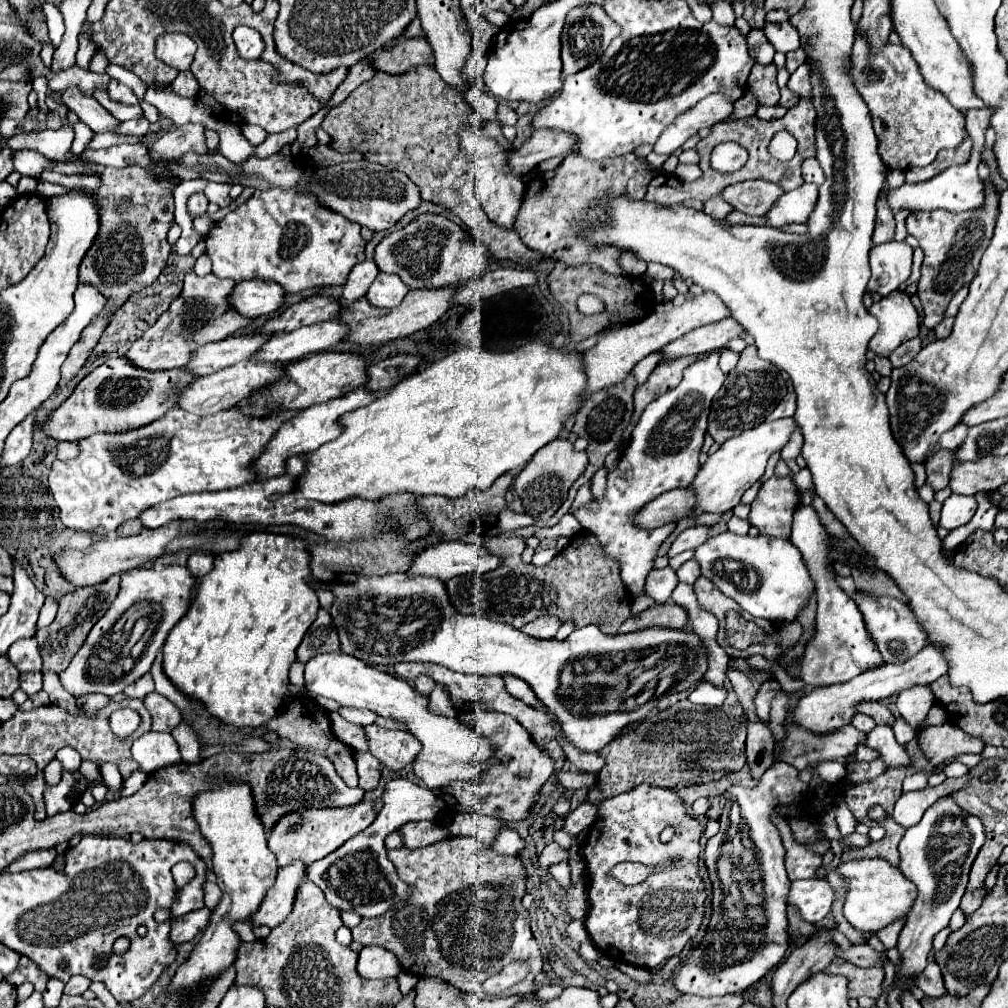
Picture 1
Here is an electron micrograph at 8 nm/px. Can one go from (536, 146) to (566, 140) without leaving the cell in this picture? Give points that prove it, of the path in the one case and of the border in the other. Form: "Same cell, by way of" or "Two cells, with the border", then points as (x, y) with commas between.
Same cell, by way of (559, 146)

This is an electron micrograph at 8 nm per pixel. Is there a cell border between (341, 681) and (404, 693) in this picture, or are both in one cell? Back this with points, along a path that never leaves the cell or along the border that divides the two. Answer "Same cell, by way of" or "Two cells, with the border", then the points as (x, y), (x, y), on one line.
Same cell, by way of (347, 688)

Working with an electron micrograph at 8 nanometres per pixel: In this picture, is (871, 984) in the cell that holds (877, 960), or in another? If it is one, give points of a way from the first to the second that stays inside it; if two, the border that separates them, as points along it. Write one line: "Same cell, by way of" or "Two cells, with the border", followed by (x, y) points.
Two cells, with the border (838, 958), (850, 961), (853, 965), (857, 965), (857, 967), (862, 968), (884, 967)

